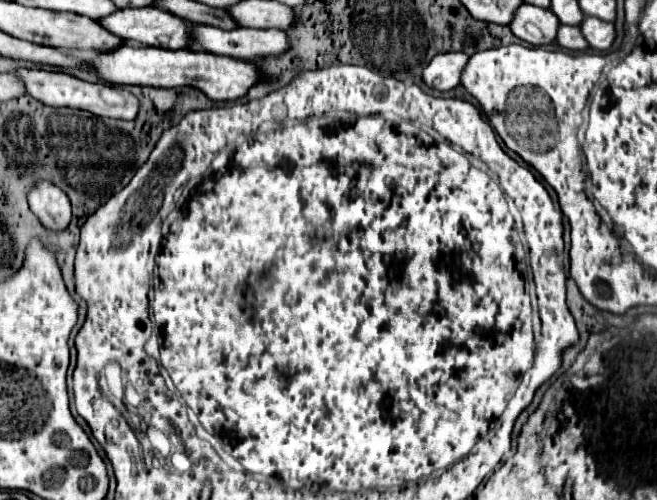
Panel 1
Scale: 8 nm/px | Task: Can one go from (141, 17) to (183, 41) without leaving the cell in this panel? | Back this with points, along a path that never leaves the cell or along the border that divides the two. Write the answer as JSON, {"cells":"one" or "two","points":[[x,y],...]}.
{"cells":"one","points":[[172,27]]}

